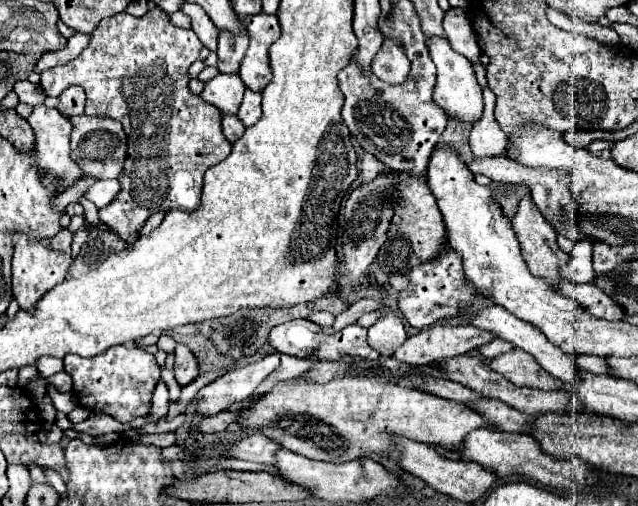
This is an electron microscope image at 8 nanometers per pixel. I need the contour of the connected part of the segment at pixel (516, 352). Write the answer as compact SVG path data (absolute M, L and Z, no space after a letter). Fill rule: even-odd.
M512 349L500 357L494 357L490 361L490 369L504 375L518 387L536 387L544 391L560 387L560 381L550 377L550 373L538 365L536 357L530 357L530 353L522 349Z

